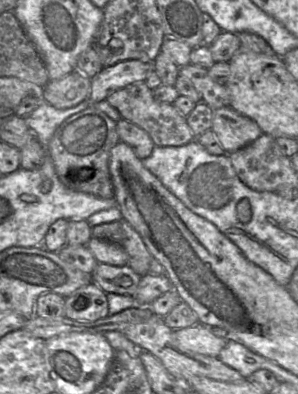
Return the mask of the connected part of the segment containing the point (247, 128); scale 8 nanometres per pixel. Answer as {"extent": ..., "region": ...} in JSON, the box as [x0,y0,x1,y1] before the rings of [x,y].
{"extent":[211,106,263,154],"region":[[[230,106],[213,111],[211,131],[226,154],[246,147],[263,134],[255,121],[239,114]]]}

